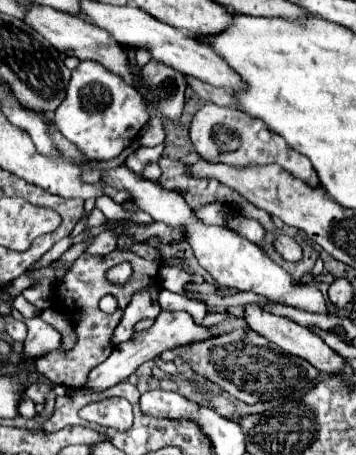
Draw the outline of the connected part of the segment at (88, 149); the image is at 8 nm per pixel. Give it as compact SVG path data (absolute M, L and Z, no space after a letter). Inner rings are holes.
M84 60L72 72L66 98L54 114L54 124L90 160L114 160L136 142L148 118L146 100L136 88L122 82L102 64Z

